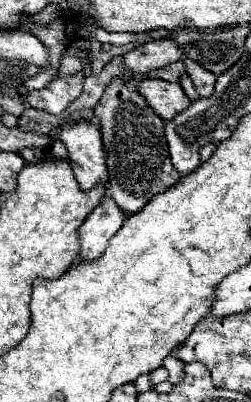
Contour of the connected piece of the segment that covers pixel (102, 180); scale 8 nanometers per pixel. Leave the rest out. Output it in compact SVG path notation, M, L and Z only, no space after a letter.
M78 122L64 126L60 132L60 140L64 142L72 172L80 182L84 192L92 188L108 188L108 170L104 164L104 144L100 130L90 122Z

